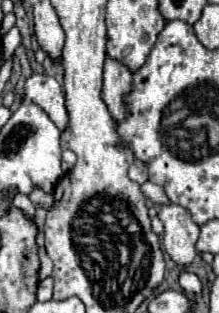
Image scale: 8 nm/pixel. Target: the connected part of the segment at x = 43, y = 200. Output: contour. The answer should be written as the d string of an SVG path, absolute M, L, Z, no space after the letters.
M34 190L34 192L30 194L30 200L32 200L36 206L42 206L42 208L46 208L46 210L54 204L54 198L52 198L50 194L44 194L42 190Z

